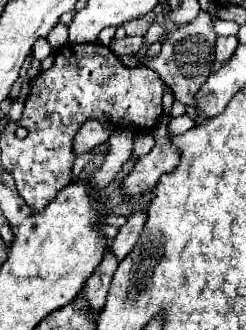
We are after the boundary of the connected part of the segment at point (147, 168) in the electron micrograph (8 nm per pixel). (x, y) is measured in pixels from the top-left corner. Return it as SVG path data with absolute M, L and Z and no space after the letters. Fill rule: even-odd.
M166 92L164 94L164 116L162 116L160 124L156 124L156 128L152 130L156 144L150 154L146 154L144 158L140 158L134 164L134 170L128 174L128 178L124 182L122 190L128 198L132 198L144 190L152 190L158 184L160 176L166 172L172 172L180 162L180 150L176 150L176 146L170 142L172 134L168 132L172 104L174 104L174 96L172 96L172 92Z

